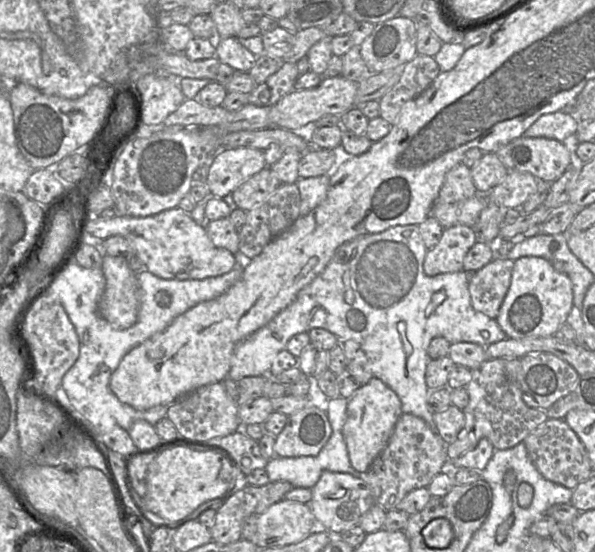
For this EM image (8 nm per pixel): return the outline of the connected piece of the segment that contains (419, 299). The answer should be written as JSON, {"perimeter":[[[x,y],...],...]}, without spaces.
{"perimeter":[[[417,224],[397,225],[346,241],[336,249],[322,273],[303,288],[288,307],[236,347],[227,378],[240,380],[245,377],[268,376],[273,360],[286,349],[293,336],[308,333],[314,328],[323,328],[333,333],[340,342],[356,341],[368,358],[373,376],[397,394],[402,413],[422,418],[435,431],[433,414],[428,409],[431,390],[425,381],[426,366],[431,359],[427,353],[431,339],[443,337],[450,344],[471,342],[486,347],[507,336],[495,319],[473,308],[468,289],[471,273],[461,270],[435,276],[425,274],[423,262],[427,250]]]}

